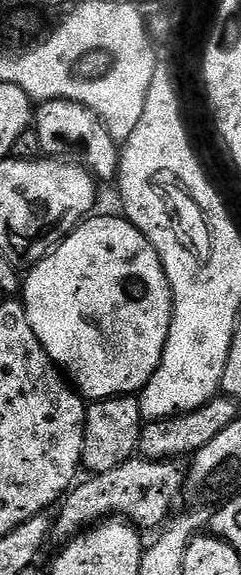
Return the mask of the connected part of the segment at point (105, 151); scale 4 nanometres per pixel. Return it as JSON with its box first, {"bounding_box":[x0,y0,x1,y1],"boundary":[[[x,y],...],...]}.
{"bounding_box":[33,100,120,181],"boundary":[[[44,100],[34,109],[33,131],[41,141],[41,153],[44,157],[71,158],[74,157],[71,156],[74,152],[83,151],[87,155],[85,167],[95,177],[96,181],[114,181],[118,177],[120,145],[111,137],[109,130],[101,122],[101,118],[97,114],[93,114],[93,110],[89,106],[72,100]]]}

